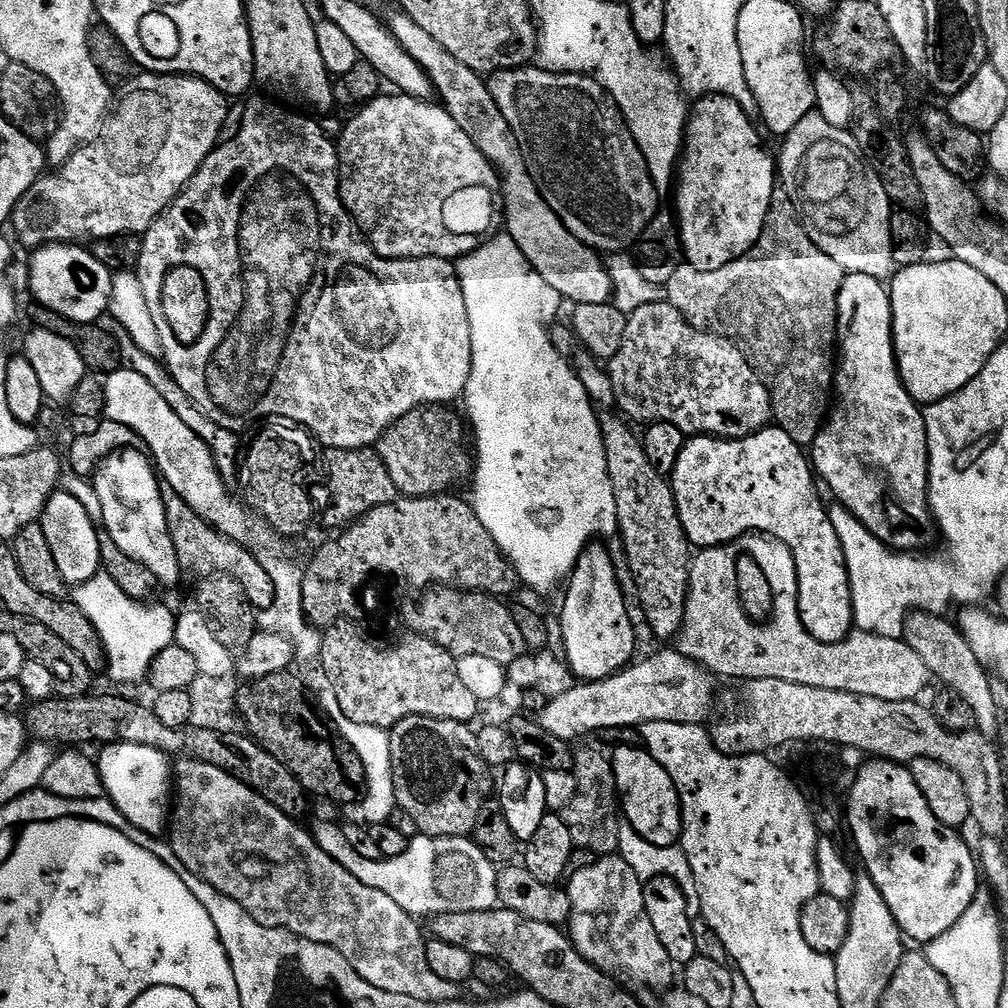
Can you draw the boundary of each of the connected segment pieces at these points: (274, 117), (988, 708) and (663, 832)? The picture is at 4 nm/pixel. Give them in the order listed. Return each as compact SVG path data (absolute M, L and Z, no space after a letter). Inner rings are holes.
M263 99L249 102L248 109L244 112L244 121L241 122L236 137L229 144L221 143L210 153L212 160L206 158L208 168L212 168L212 172L216 172L216 168L228 168L228 172L232 172L232 168L240 168L240 180L244 180L244 184L252 184L252 180L256 180L256 176L264 176L264 172L268 172L268 168L276 168L276 164L279 165L280 171L289 168L290 177L299 174L308 183L308 188L312 188L325 221L339 222L347 219L348 211L344 209L344 203L340 197L340 153L333 137L331 140L324 133L323 126L316 121L319 119L308 114L301 114L296 110L289 110L275 99Z
M928 610L909 614L904 628L904 641L927 664L929 673L940 678L950 686L972 708L978 722L977 729L984 735L993 735L999 729L1000 714L996 706L996 698L985 669L974 656L969 646L969 639L958 632L957 628L946 619L930 614Z
M640 746L620 748L616 753L611 753L610 759L616 779L618 804L627 827L645 845L662 849L679 845L684 831L684 812L680 808L680 795L670 774L666 774L663 766Z

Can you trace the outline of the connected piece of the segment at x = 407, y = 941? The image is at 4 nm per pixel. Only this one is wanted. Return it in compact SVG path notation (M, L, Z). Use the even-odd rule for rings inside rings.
M192 758L177 759L174 764L174 772L174 807L170 812L170 832L172 828L170 843L174 854L182 862L182 866L186 866L186 870L190 870L202 882L214 886L214 890L218 890L222 894L229 896L234 902L238 902L238 906L245 908L251 914L252 919L257 920L262 926L267 928L285 928L287 932L298 934L310 942L318 942L338 950L338 954L342 954L342 958L346 958L346 962L350 962L352 969L363 980L370 982L370 986L374 986L378 990L386 990L390 994L402 994L406 998L416 998L418 1001L426 1003L450 1003L461 999L461 985L454 982L446 982L442 978L438 978L438 974L434 974L434 970L430 970L430 962L426 962L426 936L424 932L424 936L420 933L420 928L416 925L419 924L417 917L411 916L401 906L398 906L397 902L387 897L386 894L370 889L370 887L358 882L358 878L354 878L350 871L344 870L334 858L330 858L328 854L324 853L316 844L313 833L299 828L296 825L299 823L289 813L283 812L278 806L274 806L266 798L262 798L262 794L258 794L253 788L246 786L241 780L231 776L226 770L217 768L214 771L212 765L201 760Z

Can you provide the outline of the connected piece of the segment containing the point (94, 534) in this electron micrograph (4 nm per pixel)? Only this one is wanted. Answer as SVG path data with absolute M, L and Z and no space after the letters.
M57 490L45 502L44 512L38 521L45 531L46 541L58 564L58 571L68 586L90 582L101 571L98 528L92 525L92 516L72 492Z

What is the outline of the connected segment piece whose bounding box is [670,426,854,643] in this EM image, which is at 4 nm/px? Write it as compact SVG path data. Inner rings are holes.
M769 426L741 440L721 440L714 436L691 437L696 442L688 448L688 456L678 454L680 472L670 473L670 483L676 496L678 514L684 512L681 520L685 536L690 532L712 532L716 536L716 520L724 524L720 528L723 545L749 534L763 534L785 543L793 552L797 566L798 590L804 594L804 612L800 615L802 623L828 624L828 643L838 643L853 631L852 581L846 570L845 559L841 557L841 547L833 535L828 509L825 501L820 501L816 493L817 477L806 455L805 449L783 432L779 426Z

